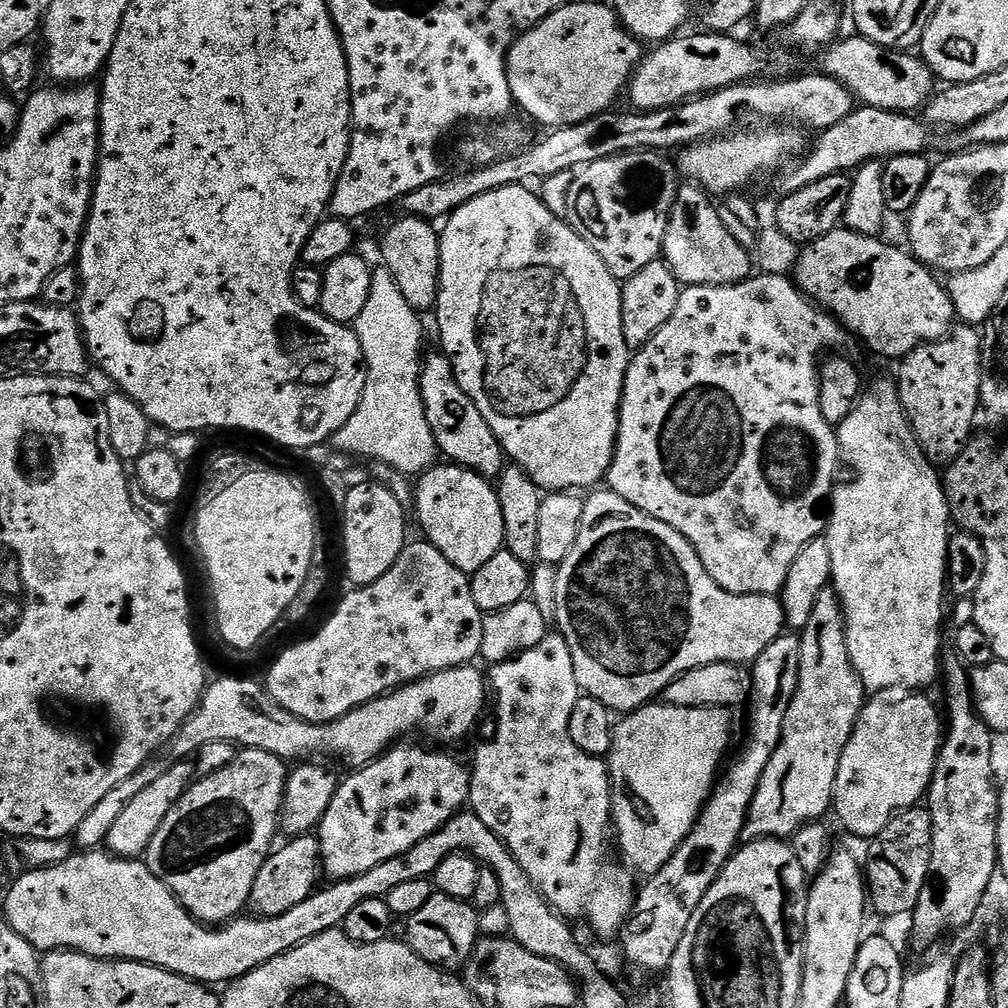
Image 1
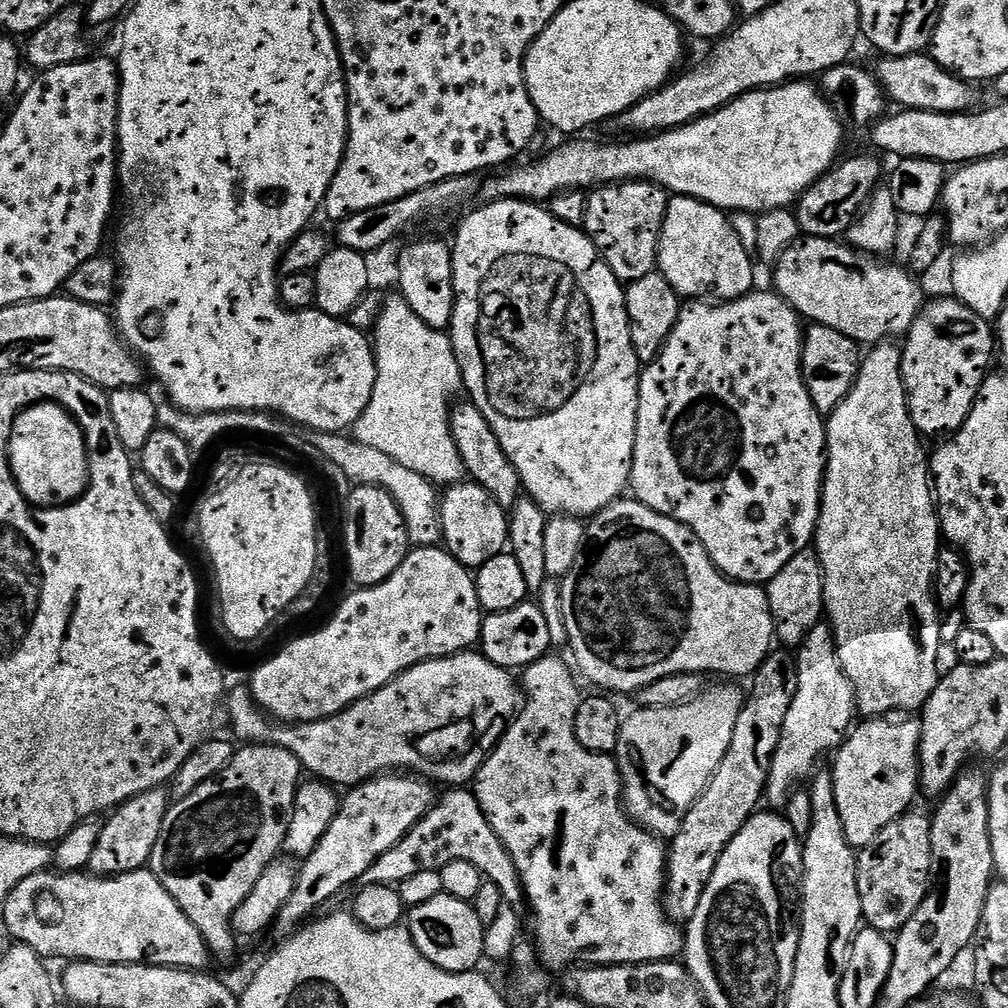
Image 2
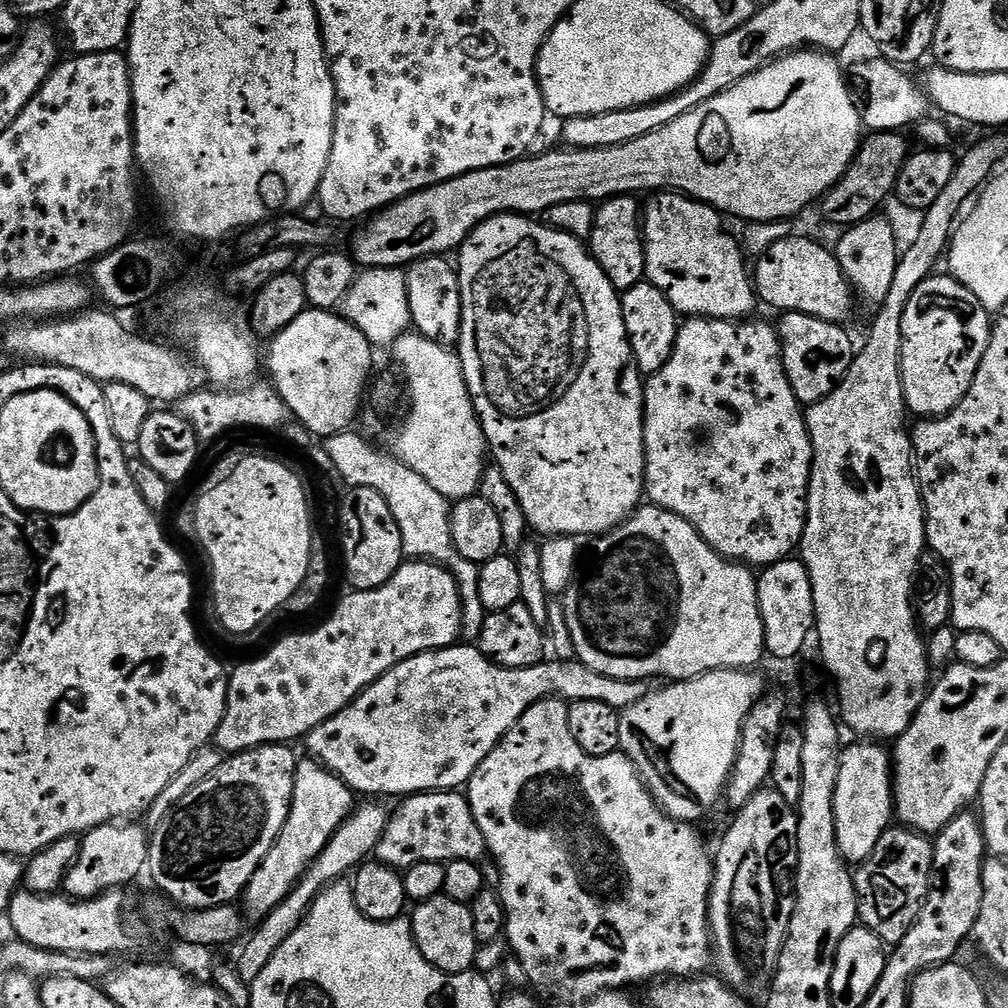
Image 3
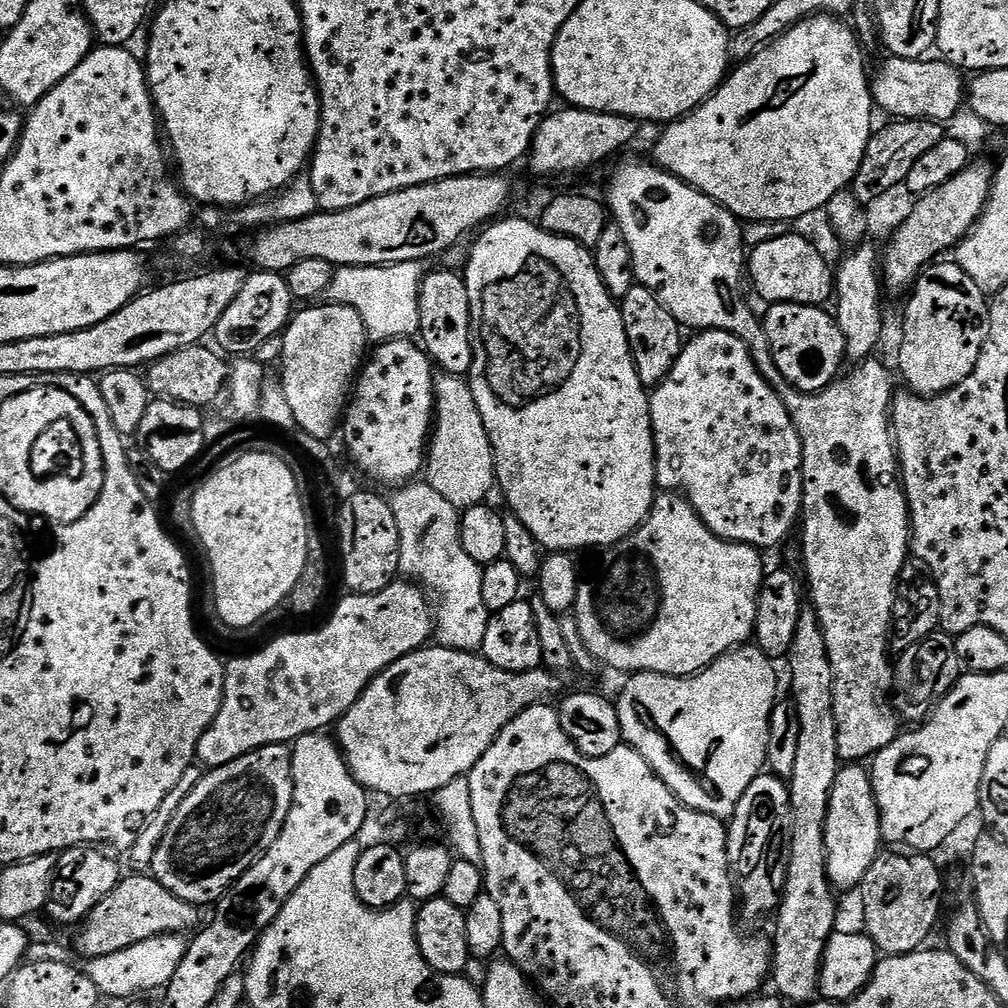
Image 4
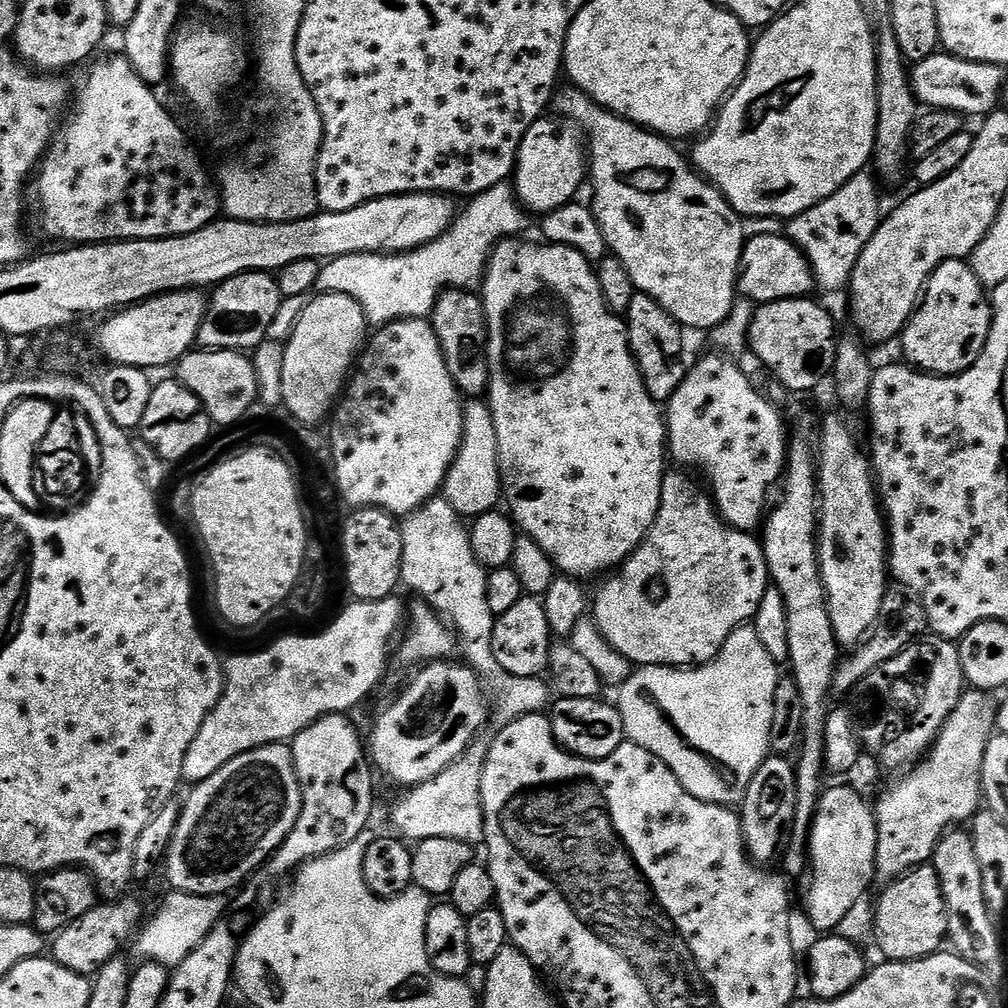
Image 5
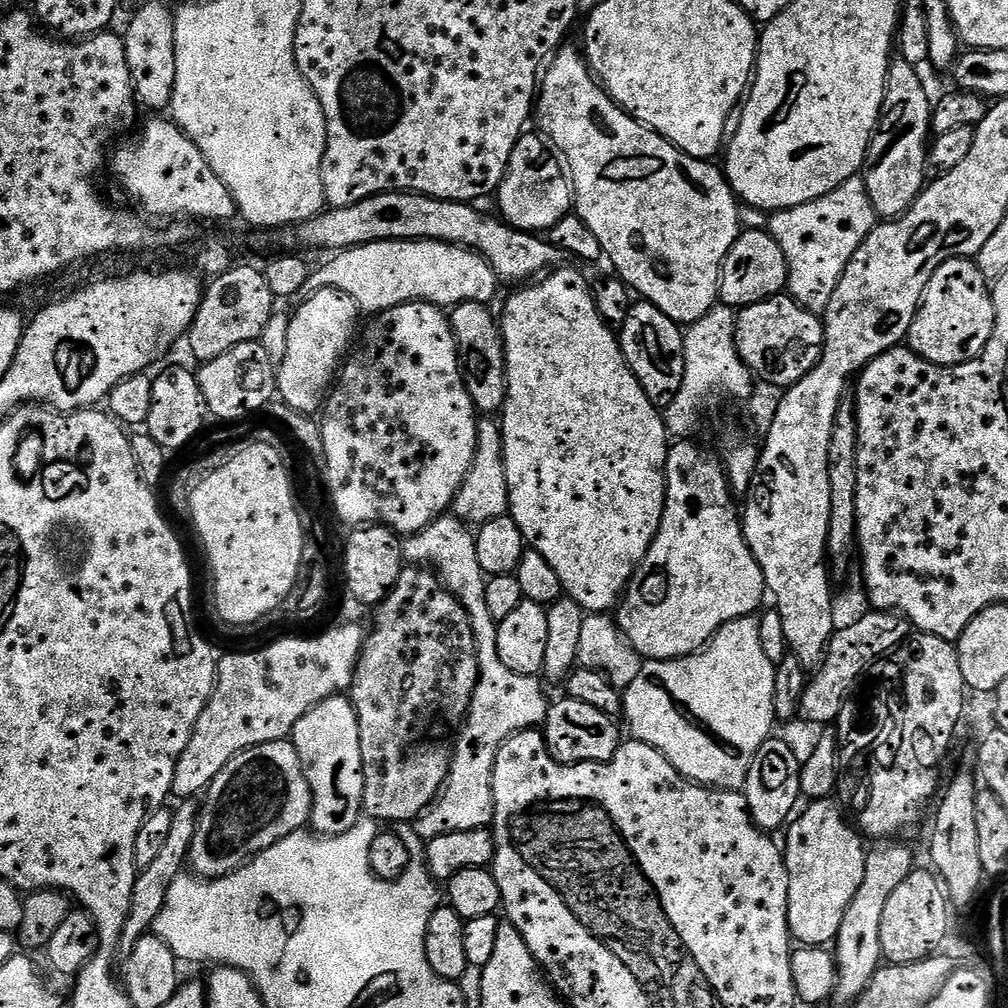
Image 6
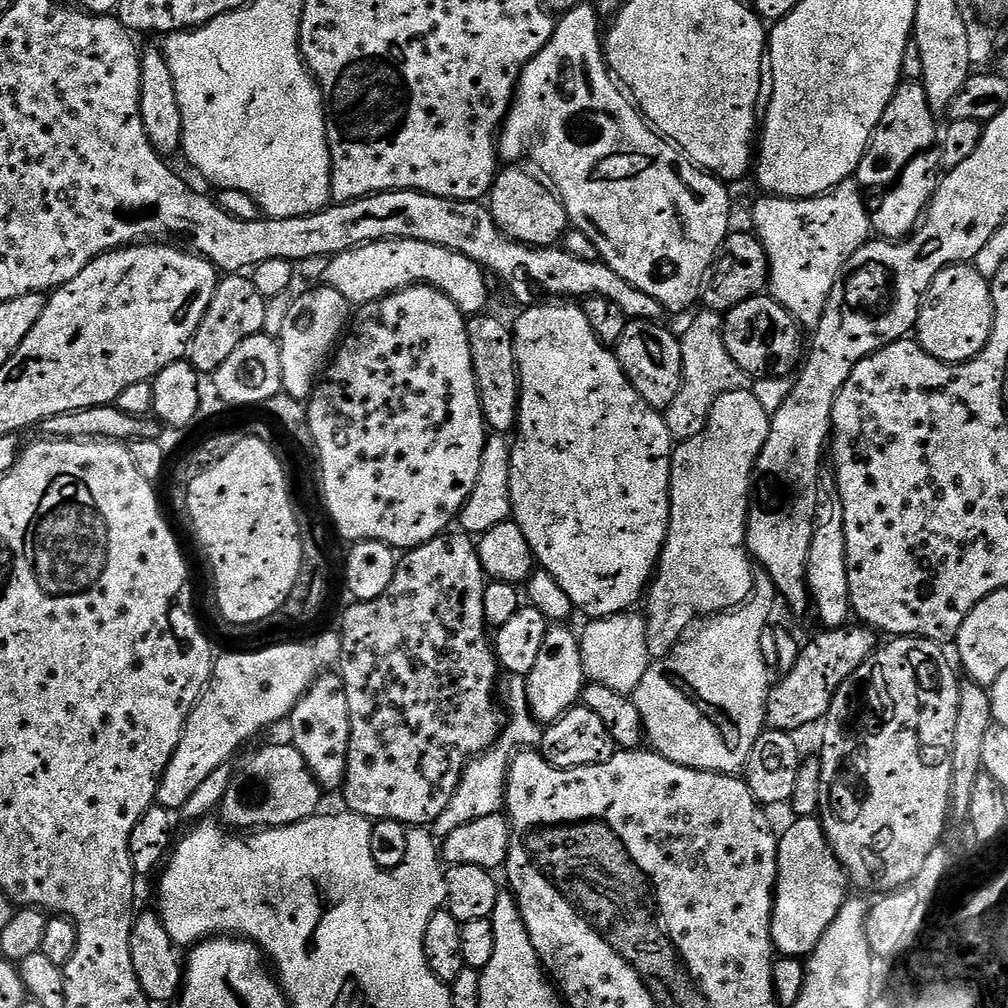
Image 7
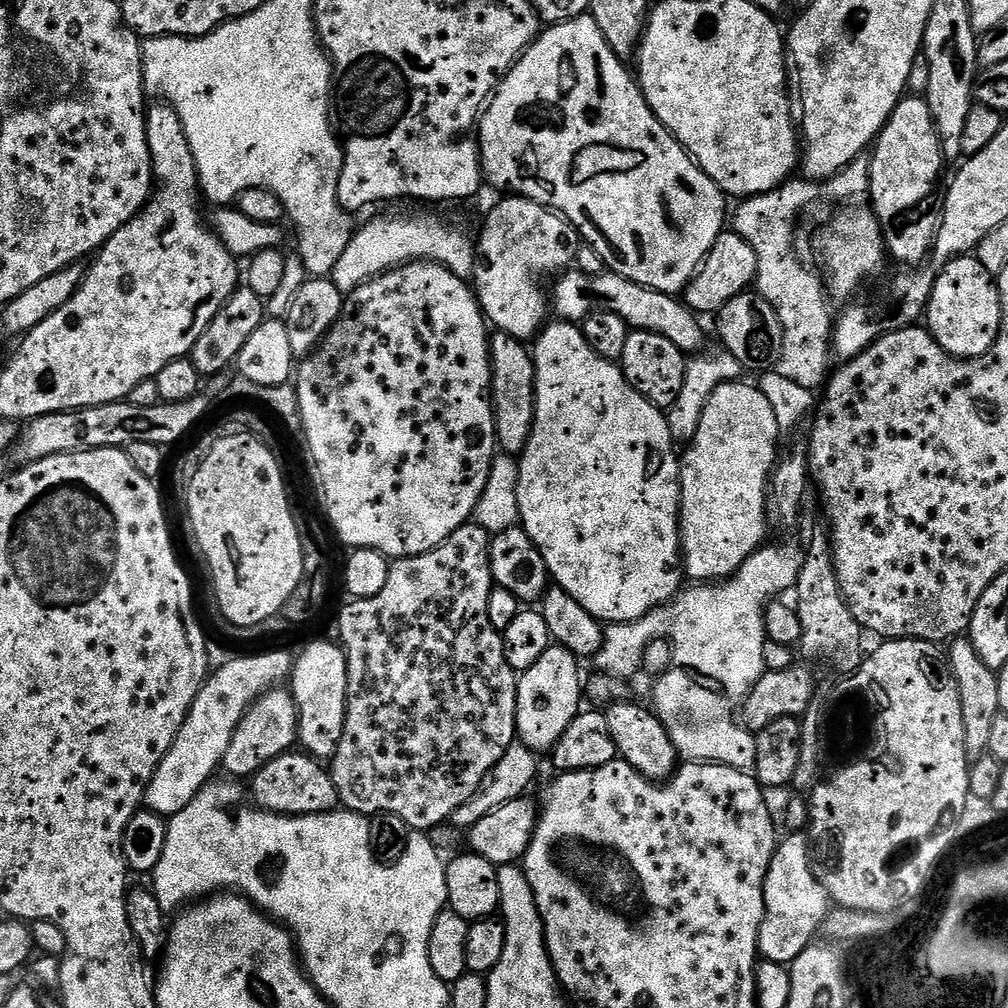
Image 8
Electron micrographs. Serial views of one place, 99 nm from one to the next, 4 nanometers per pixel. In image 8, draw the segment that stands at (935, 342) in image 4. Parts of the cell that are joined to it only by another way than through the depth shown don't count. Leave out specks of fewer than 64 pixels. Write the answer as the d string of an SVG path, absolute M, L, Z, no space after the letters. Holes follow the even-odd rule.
M960 254L939 269L940 277L932 280L932 293L926 309L926 327L950 356L973 360L992 350L1000 333L1001 289L993 273L985 270L975 255Z

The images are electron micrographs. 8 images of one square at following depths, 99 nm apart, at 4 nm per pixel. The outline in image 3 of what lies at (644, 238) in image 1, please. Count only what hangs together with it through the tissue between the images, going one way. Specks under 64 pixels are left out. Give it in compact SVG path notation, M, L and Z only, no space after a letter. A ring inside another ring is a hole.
M635 195L613 196L596 208L594 230L590 237L592 256L602 266L606 278L617 292L624 293L645 279L646 254L644 253L644 233L642 231L642 204Z

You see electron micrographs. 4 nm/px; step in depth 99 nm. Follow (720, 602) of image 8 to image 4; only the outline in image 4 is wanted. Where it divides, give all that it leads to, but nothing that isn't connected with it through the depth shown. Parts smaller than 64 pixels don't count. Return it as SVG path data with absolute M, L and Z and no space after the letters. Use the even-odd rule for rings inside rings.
M741 646L720 656L710 667L702 672L697 672L695 676L663 676L657 672L637 672L629 675L627 677L628 685L620 692L620 700L615 701L623 743L629 748L638 750L638 754L642 754L642 758L646 758L646 762L654 770L654 774L658 774L658 778L662 778L662 782L666 782L666 786L670 786L670 790L683 804L702 814L710 814L719 820L727 821L735 814L742 794L746 794L746 786L750 786L750 782L754 782L754 778L765 771L768 762L766 742L768 741L770 714L778 699L775 666L777 665L774 660L757 646Z

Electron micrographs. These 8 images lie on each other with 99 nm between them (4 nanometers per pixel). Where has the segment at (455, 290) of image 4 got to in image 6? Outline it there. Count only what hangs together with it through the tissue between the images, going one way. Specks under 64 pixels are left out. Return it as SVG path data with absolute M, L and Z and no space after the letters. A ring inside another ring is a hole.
M462 302L451 309L450 319L452 322L452 333L456 339L456 351L460 354L460 362L464 373L464 385L474 402L477 413L496 414L504 407L506 398L506 358L504 357L504 340L500 336L500 325L497 317L492 317L493 309L487 304L478 302Z

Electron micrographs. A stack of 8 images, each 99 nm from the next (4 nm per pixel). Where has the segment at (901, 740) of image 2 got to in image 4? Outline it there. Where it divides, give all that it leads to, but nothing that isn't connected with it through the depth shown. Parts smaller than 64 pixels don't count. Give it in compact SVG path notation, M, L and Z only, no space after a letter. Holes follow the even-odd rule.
M856 762L845 763L834 778L826 814L824 841L828 855L828 881L833 889L859 889L866 870L870 870L870 866L882 852L880 811L872 793L872 778L867 767Z

